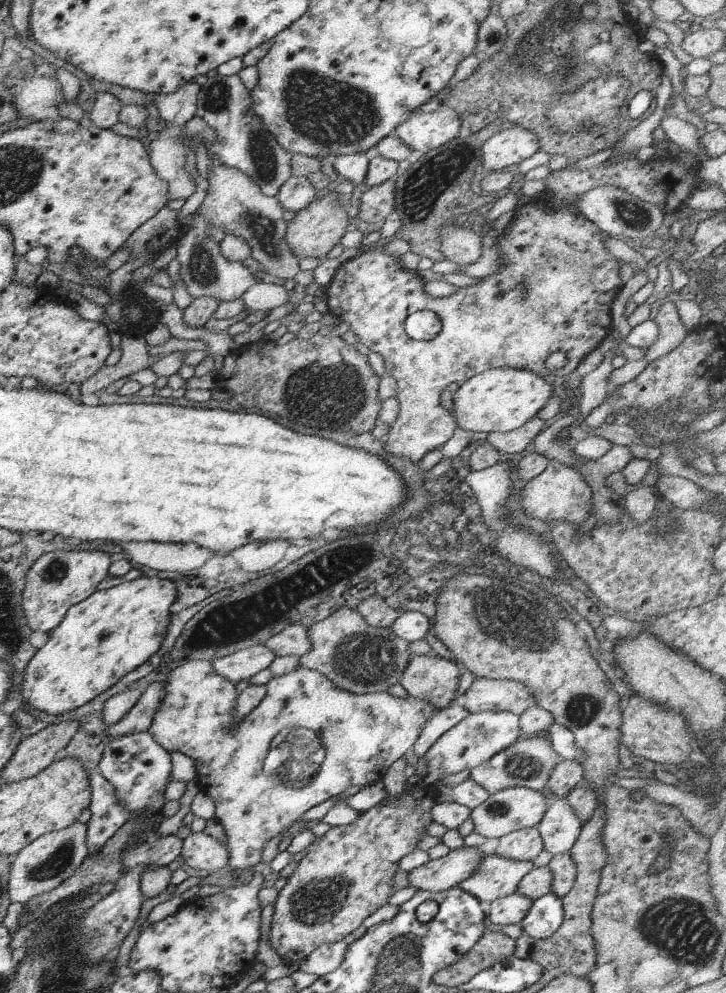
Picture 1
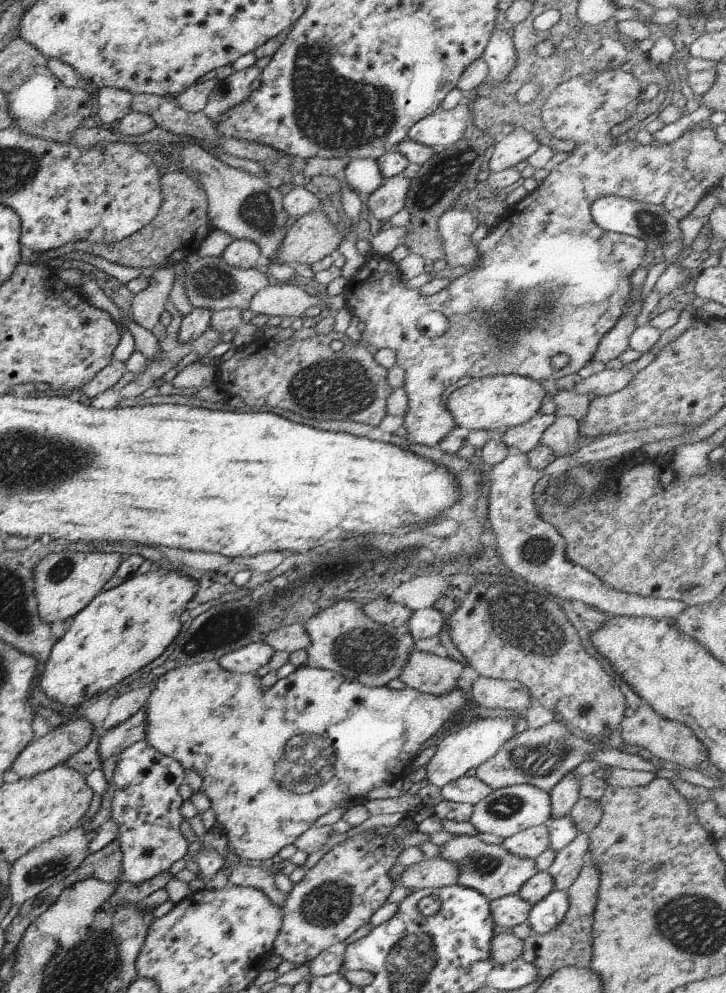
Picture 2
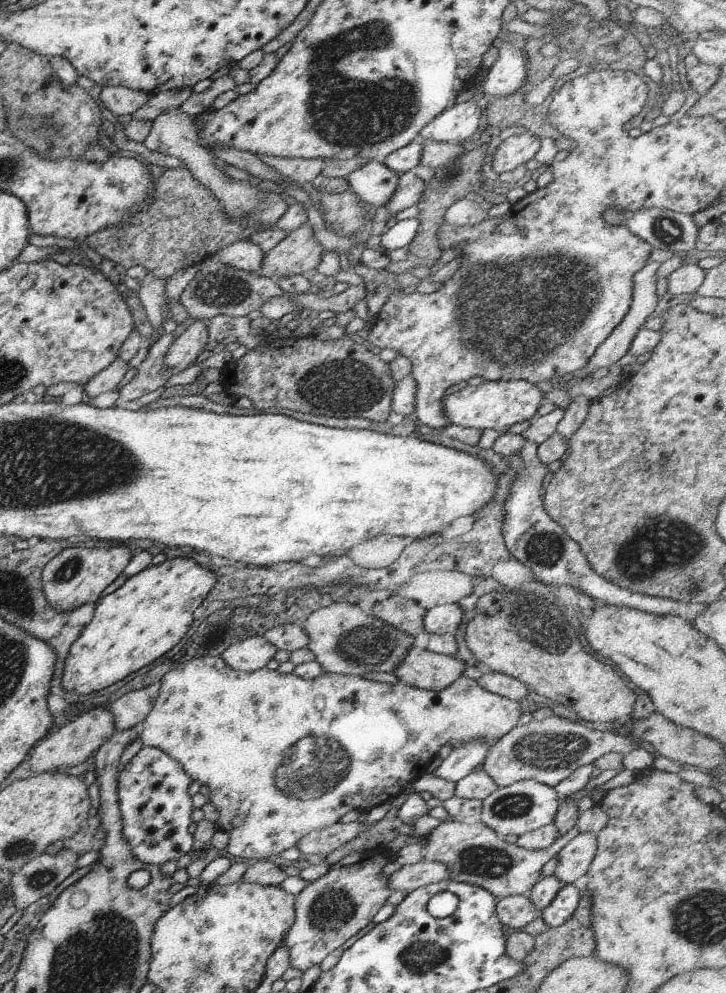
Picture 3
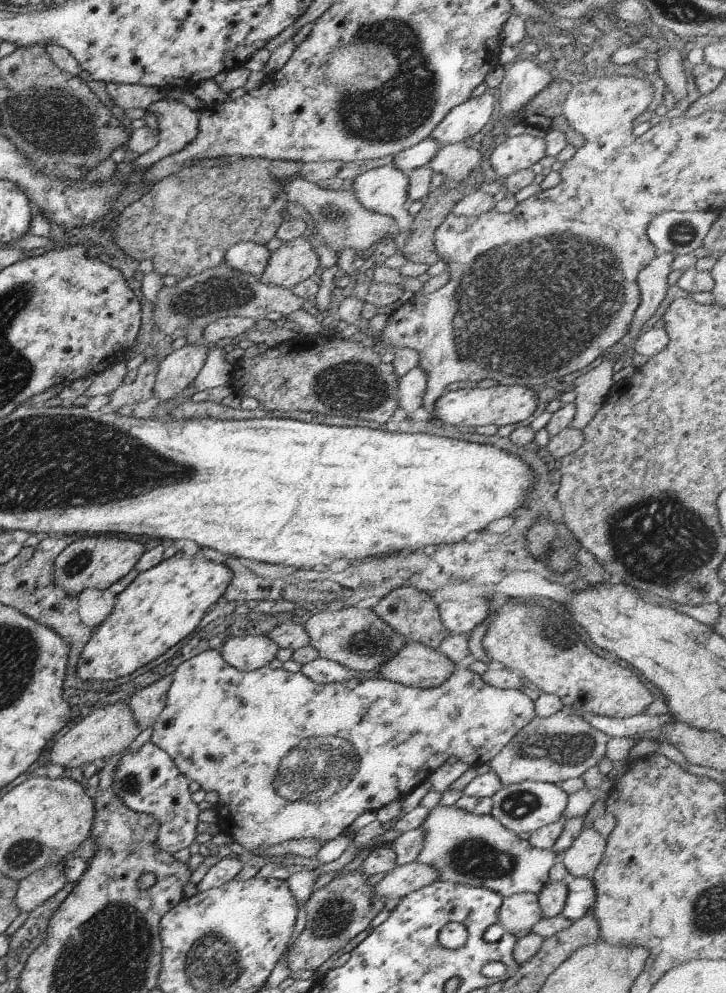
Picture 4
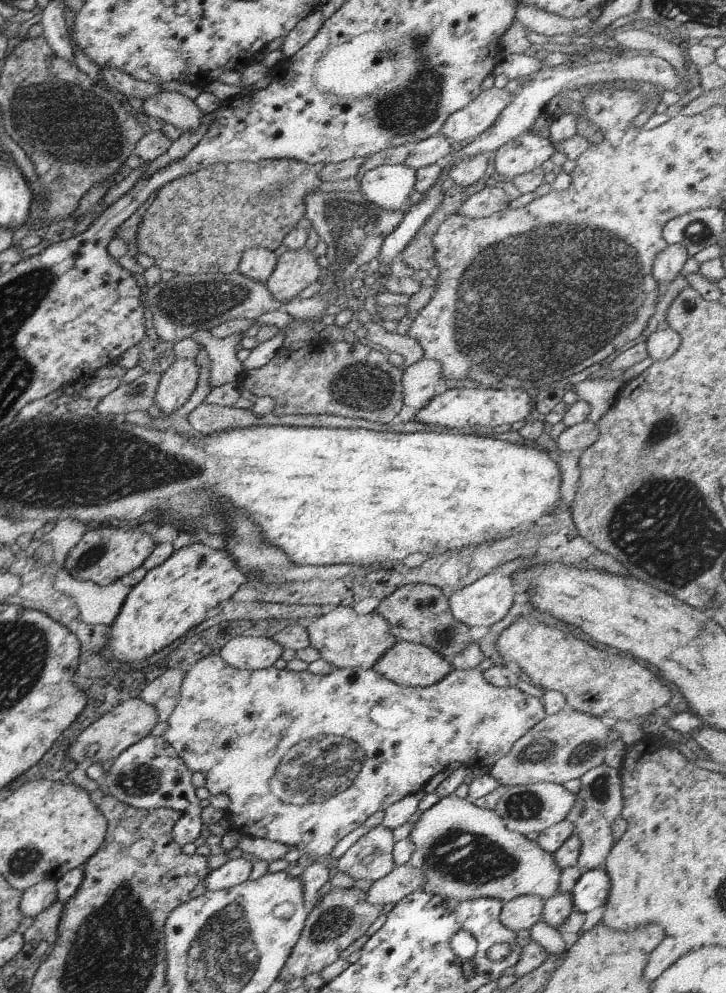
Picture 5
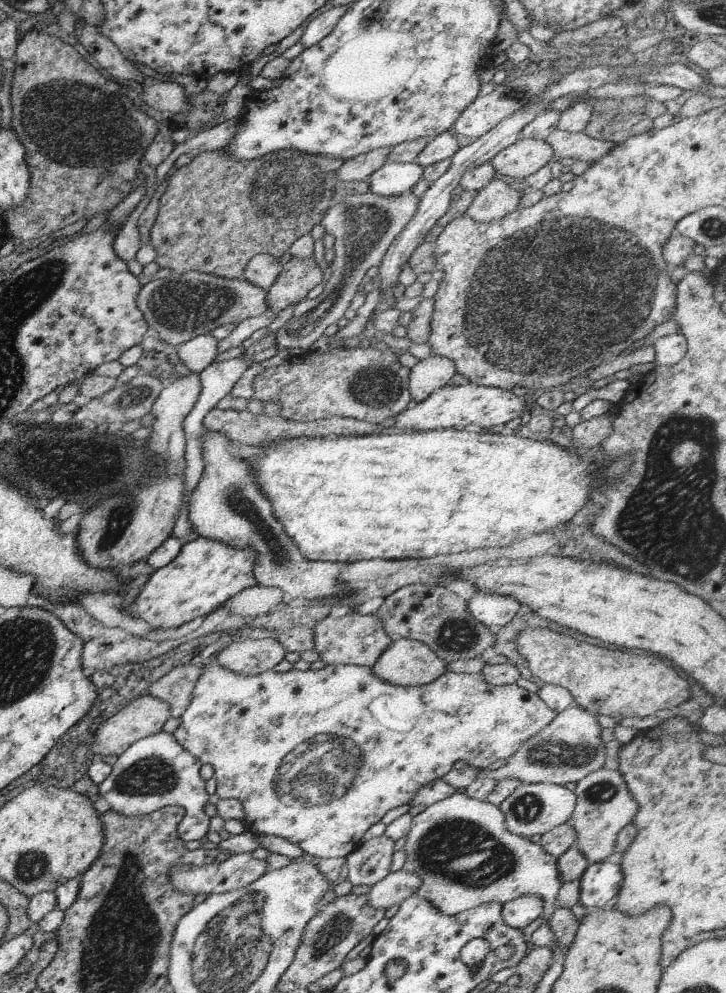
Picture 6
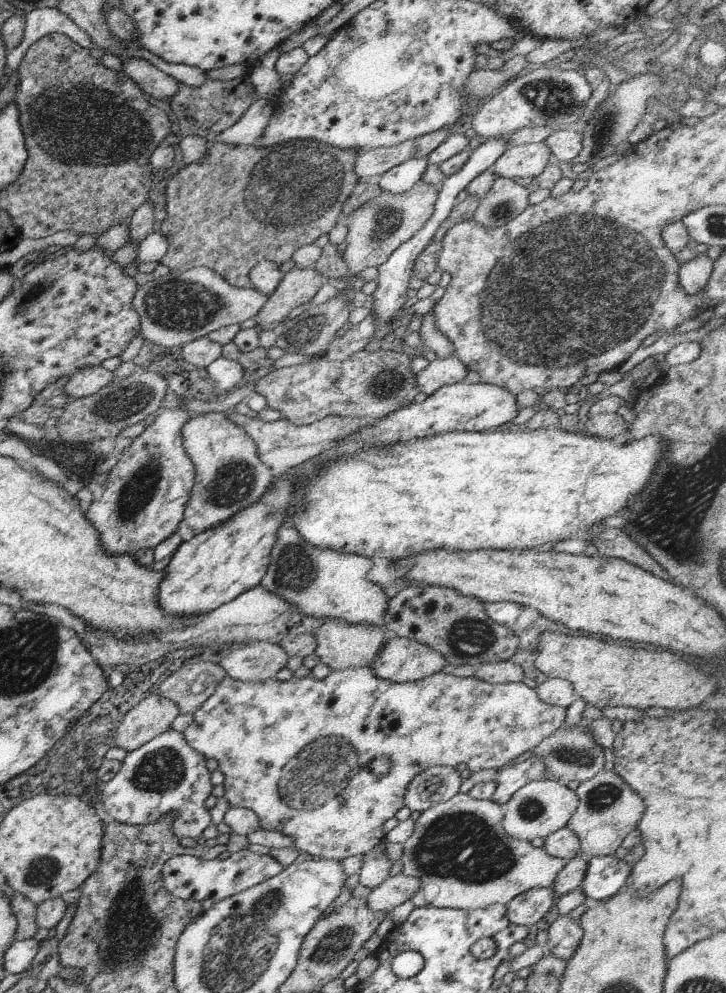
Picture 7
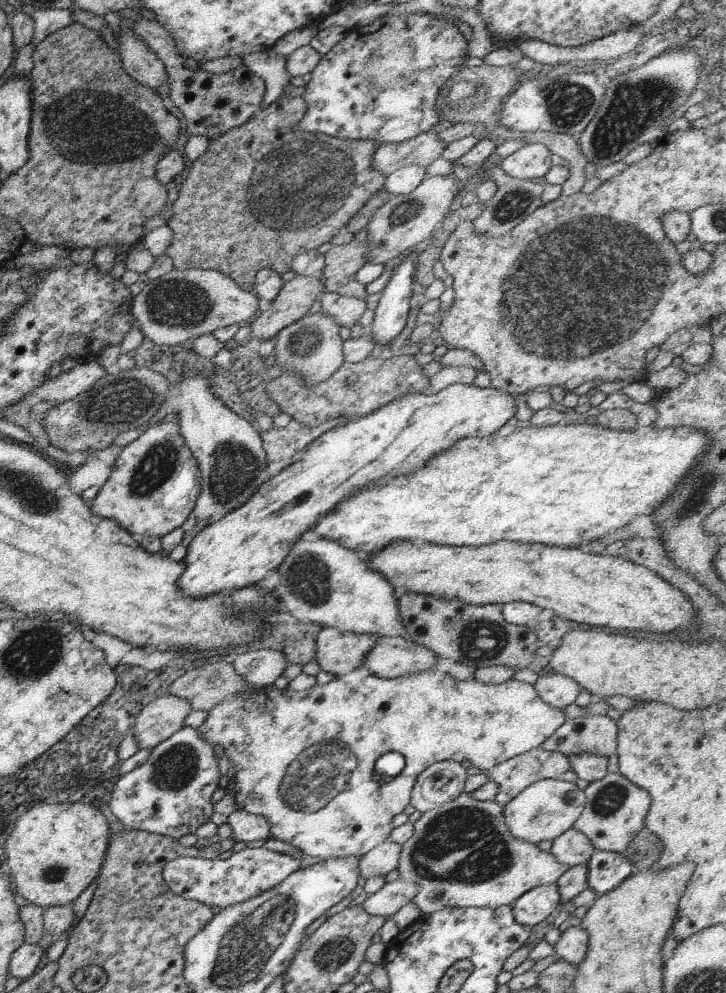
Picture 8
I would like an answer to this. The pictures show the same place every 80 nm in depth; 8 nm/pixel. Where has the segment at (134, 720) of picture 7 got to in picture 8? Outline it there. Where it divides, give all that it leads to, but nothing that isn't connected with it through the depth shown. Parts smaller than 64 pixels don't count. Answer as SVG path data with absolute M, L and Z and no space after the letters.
M178 696L158 697L137 715L130 733L135 734L139 749L152 748L183 728L183 722L191 710L189 701Z

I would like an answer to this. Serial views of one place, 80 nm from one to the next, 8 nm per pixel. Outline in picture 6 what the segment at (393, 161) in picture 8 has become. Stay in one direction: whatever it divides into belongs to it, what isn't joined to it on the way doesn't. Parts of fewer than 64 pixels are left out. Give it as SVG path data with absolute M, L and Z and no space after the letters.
M383 147L358 154L357 156L346 159L338 167L335 174L339 181L363 181L367 182L370 174L382 167L388 158L390 147Z

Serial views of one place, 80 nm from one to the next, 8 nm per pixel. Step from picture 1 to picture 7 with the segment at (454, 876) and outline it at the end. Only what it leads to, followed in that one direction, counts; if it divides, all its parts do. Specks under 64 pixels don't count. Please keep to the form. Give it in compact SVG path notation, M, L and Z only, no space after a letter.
M401 873L388 876L366 896L367 908L374 913L387 915L395 906L403 904L420 890L420 880Z

